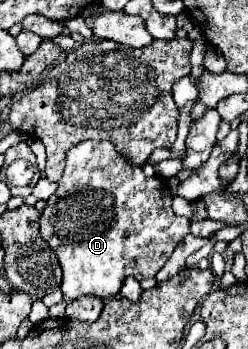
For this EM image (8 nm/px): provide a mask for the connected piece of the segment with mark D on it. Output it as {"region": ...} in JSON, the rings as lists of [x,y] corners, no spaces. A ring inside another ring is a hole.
{"region":[[[82,141],[66,153],[66,167],[58,189],[46,201],[40,215],[42,239],[54,249],[62,267],[62,293],[66,301],[82,295],[96,295],[100,299],[116,297],[126,277],[138,281],[154,277],[168,261],[176,245],[190,233],[188,219],[172,211],[172,195],[168,185],[158,175],[146,177],[142,167],[128,163],[110,141]]]}

